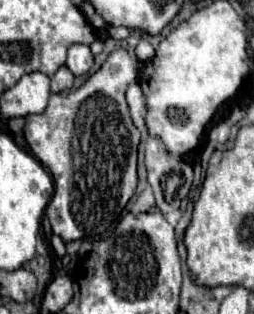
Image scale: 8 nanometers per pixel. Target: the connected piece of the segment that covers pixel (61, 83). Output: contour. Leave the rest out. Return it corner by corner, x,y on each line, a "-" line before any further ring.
61,67
53,77
51,77
51,85
55,93
63,93
69,91
73,87
73,73
67,67

